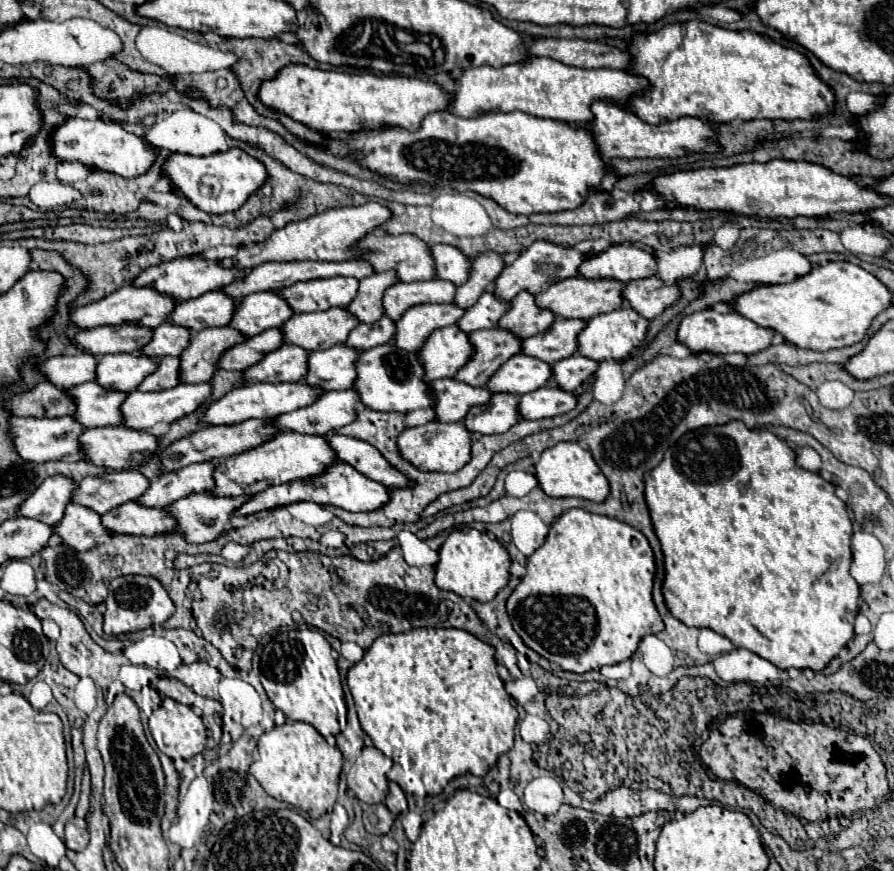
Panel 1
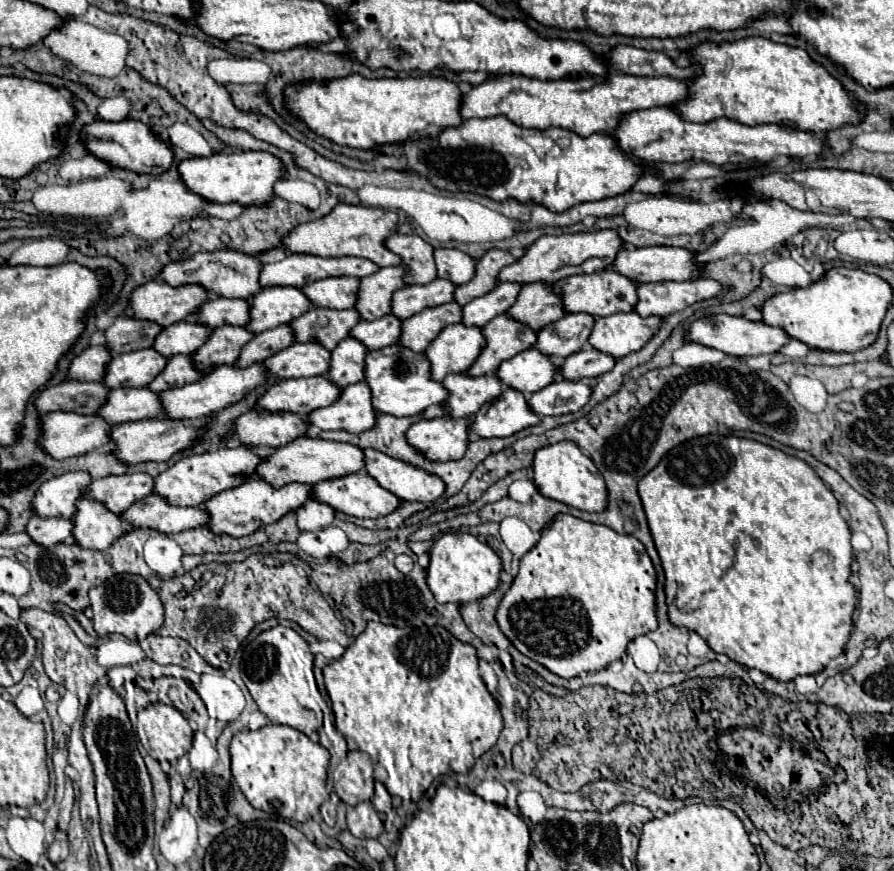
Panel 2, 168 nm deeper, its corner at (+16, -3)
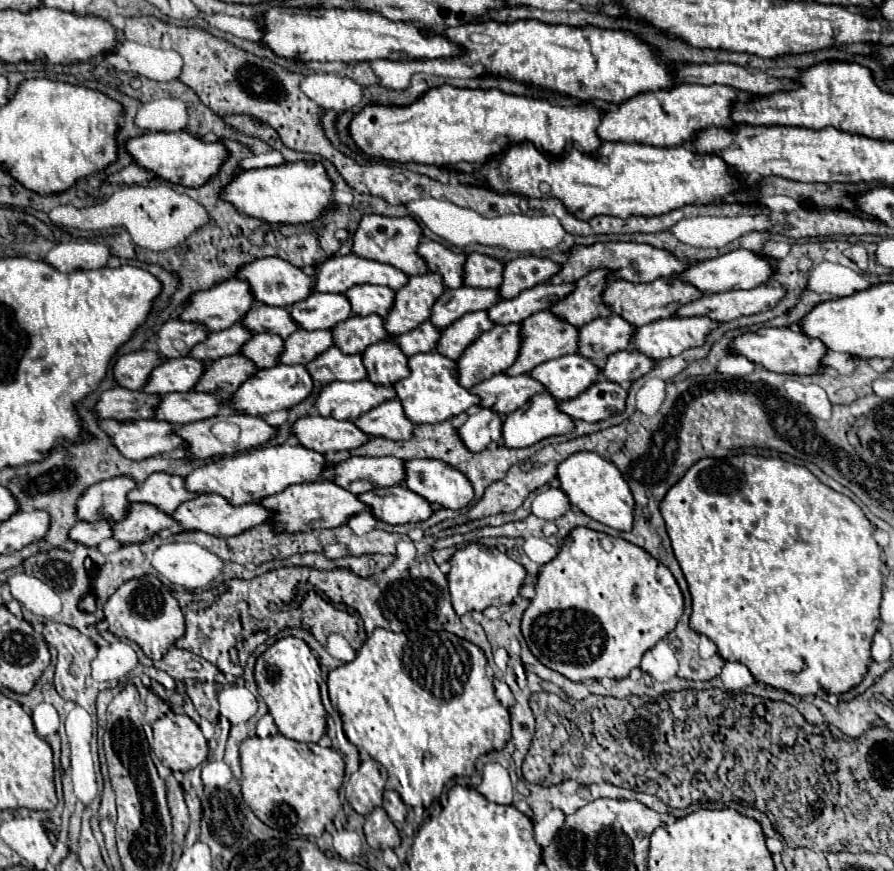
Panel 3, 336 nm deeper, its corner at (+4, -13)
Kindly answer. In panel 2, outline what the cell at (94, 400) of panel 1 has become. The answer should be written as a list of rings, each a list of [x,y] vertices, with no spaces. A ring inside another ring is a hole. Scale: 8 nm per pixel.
[[[144,387],[140,389],[110,389],[108,405],[100,409],[100,417],[108,417],[112,425],[142,421],[162,413],[158,393],[152,393]]]

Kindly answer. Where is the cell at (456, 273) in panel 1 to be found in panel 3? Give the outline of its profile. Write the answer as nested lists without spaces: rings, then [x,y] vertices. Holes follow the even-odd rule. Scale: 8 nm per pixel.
[[[472,253],[468,255],[464,265],[464,285],[498,289],[502,283],[502,271],[504,271],[502,261],[492,259],[488,255]]]

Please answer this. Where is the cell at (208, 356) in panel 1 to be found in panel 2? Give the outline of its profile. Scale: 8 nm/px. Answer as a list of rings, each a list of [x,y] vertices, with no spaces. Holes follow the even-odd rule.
[[[216,327],[208,341],[192,353],[192,365],[196,365],[200,373],[210,373],[220,365],[232,365],[238,359],[242,345],[246,345],[252,337],[254,335],[244,327]]]

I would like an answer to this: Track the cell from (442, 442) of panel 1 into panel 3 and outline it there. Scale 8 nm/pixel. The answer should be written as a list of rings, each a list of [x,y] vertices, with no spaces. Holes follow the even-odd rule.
[[[482,407],[478,413],[470,415],[470,419],[458,429],[458,435],[470,451],[478,453],[486,449],[488,443],[500,441],[500,427],[502,427],[500,413]]]

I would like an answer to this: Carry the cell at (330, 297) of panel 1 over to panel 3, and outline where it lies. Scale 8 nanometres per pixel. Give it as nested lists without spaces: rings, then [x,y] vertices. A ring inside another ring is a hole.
[[[356,285],[346,291],[346,297],[352,303],[352,309],[356,315],[370,315],[376,313],[380,317],[386,317],[392,309],[396,291],[390,287],[380,285]]]

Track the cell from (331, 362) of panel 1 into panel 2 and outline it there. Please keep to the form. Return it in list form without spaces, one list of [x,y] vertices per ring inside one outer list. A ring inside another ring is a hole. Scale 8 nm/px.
[[[344,339],[336,349],[330,351],[330,367],[328,367],[328,379],[334,385],[340,385],[342,389],[358,383],[364,379],[364,357],[366,347],[356,339]]]

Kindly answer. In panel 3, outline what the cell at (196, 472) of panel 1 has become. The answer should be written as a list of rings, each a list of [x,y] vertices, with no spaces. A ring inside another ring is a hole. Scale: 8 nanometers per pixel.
[[[268,445],[268,447],[256,447],[246,453],[238,453],[232,457],[222,457],[204,467],[194,469],[186,477],[186,487],[188,491],[196,491],[196,493],[218,493],[218,495],[224,495],[230,503],[244,505],[244,503],[262,501],[264,497],[276,495],[296,483],[318,481],[326,465],[328,465],[326,457],[308,447]]]

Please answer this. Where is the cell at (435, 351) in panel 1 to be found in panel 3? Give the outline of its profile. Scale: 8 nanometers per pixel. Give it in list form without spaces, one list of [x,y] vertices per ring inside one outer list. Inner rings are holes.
[[[510,323],[510,325],[496,325],[494,329],[482,333],[458,359],[458,381],[466,389],[474,387],[476,383],[506,371],[518,357],[520,353],[520,343],[522,343],[522,325],[520,323]]]

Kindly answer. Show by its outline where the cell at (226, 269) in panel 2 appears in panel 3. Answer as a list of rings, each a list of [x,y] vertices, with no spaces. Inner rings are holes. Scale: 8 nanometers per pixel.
[[[276,257],[256,259],[254,263],[244,265],[236,277],[250,283],[256,301],[266,305],[276,305],[276,307],[290,307],[292,303],[306,299],[308,295],[312,295],[312,287],[316,285],[316,273],[304,273],[300,267],[294,267],[292,263]]]

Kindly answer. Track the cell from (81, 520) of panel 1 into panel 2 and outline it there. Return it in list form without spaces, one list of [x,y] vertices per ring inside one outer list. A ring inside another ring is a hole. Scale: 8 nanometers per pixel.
[[[80,499],[80,505],[76,505],[76,517],[72,517],[72,525],[76,525],[76,529],[72,529],[72,537],[82,549],[108,549],[122,535],[120,517],[110,513],[100,503],[88,499]]]

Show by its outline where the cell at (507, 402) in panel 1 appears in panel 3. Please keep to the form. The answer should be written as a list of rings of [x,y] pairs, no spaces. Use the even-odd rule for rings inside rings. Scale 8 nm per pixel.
[[[548,391],[534,395],[526,407],[504,417],[504,445],[530,447],[552,435],[572,433],[574,419],[558,409],[558,399]]]

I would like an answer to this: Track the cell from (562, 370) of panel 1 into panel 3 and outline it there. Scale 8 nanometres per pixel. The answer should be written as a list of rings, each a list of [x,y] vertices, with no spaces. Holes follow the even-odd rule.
[[[618,351],[608,357],[608,363],[602,367],[602,375],[614,383],[636,381],[650,373],[656,367],[658,359],[648,359],[640,351]]]

